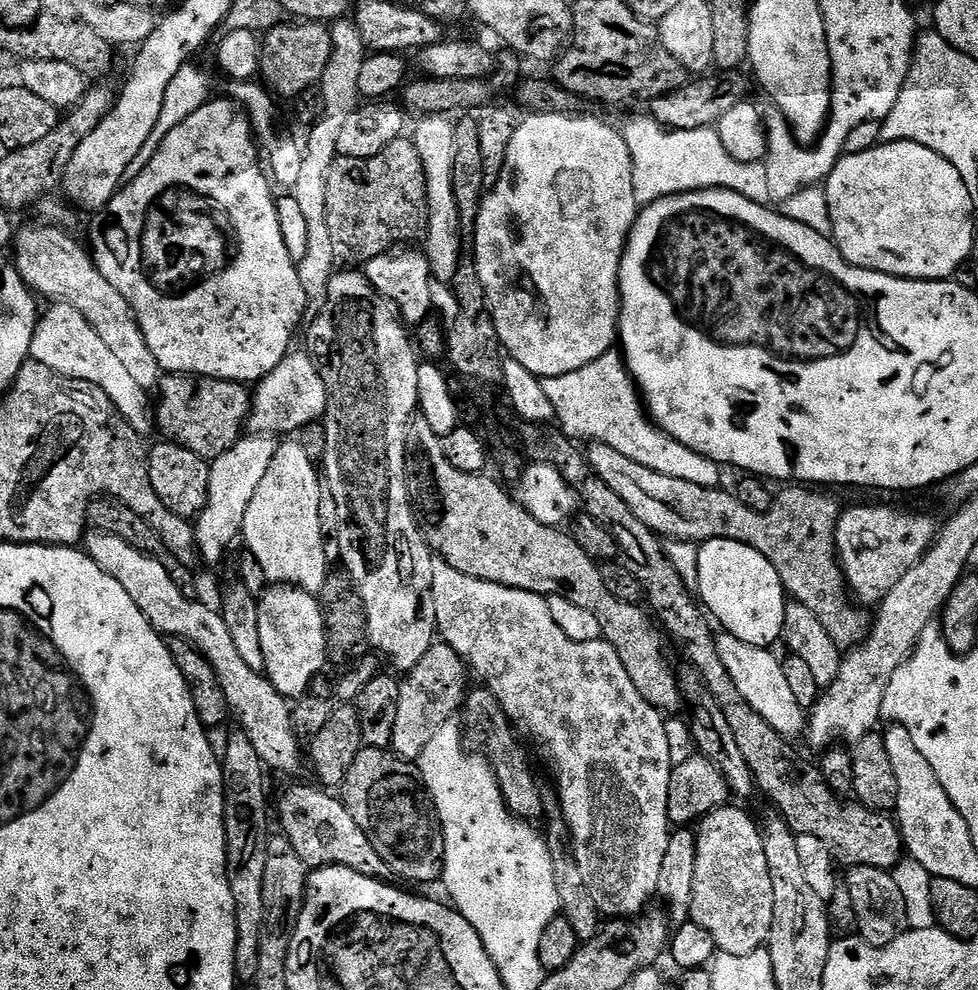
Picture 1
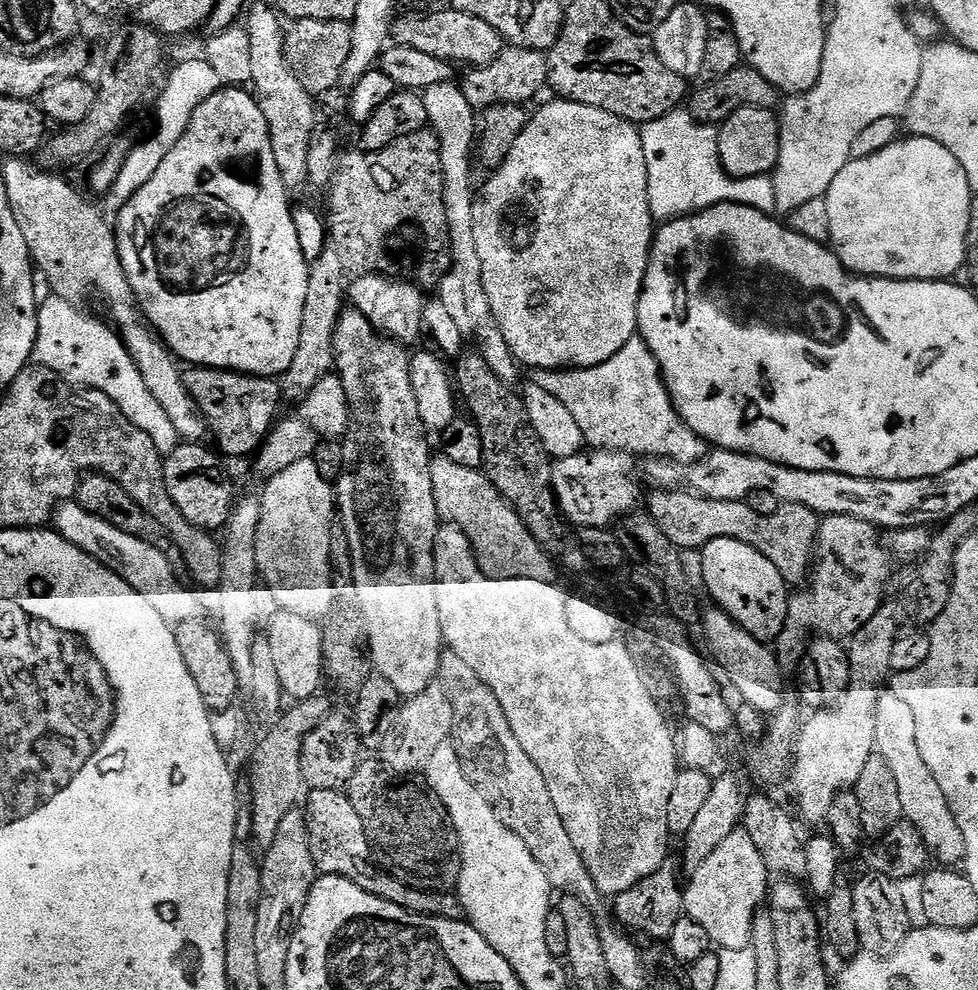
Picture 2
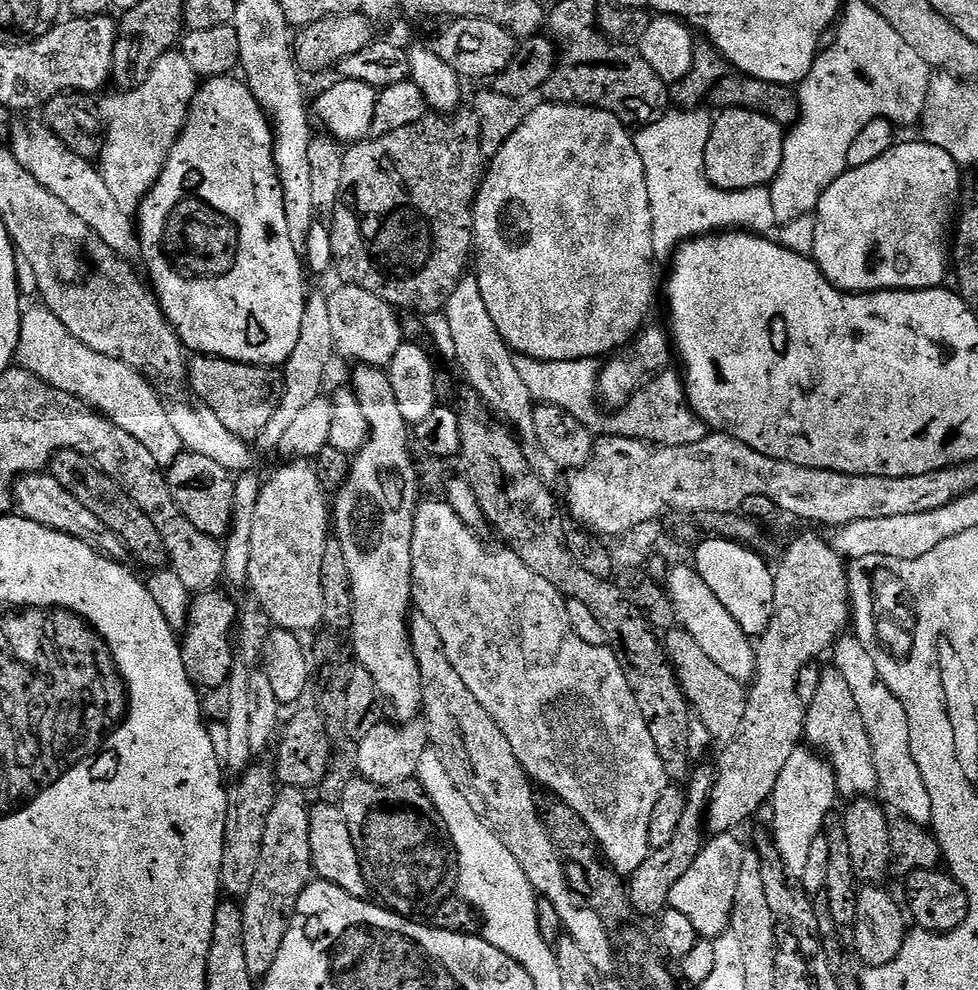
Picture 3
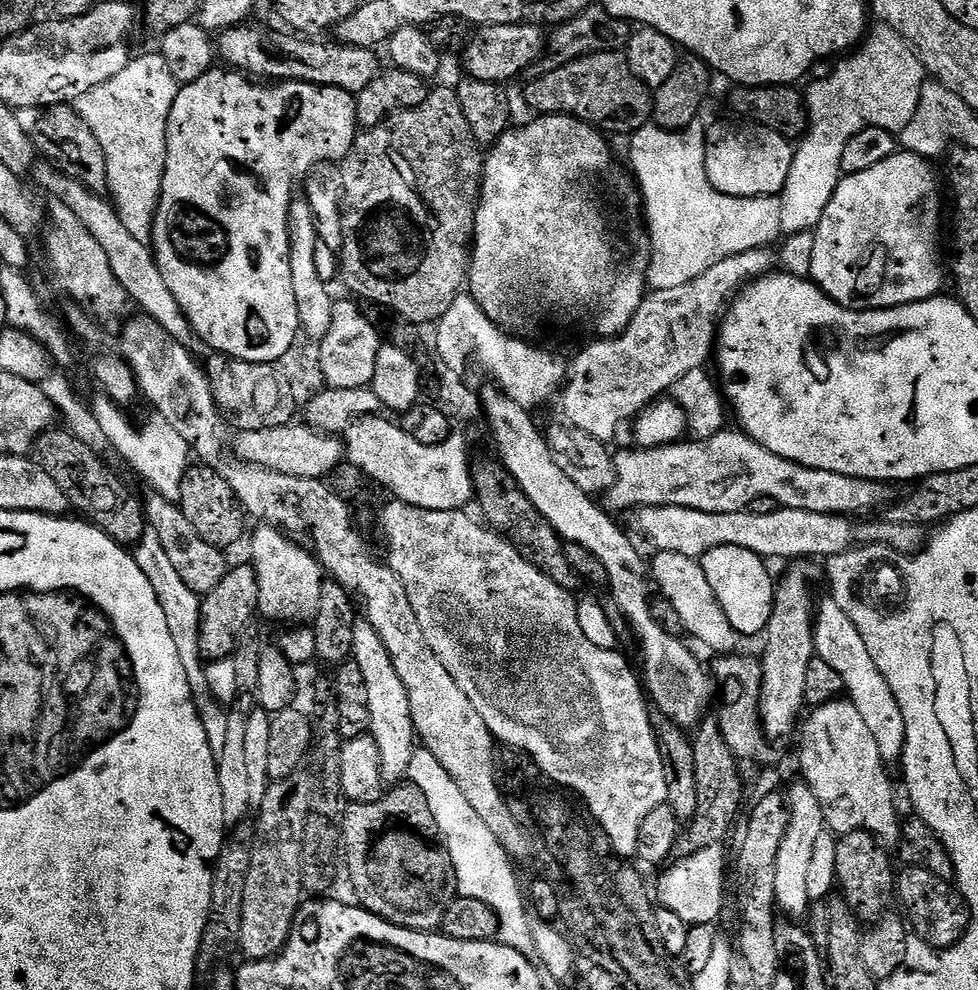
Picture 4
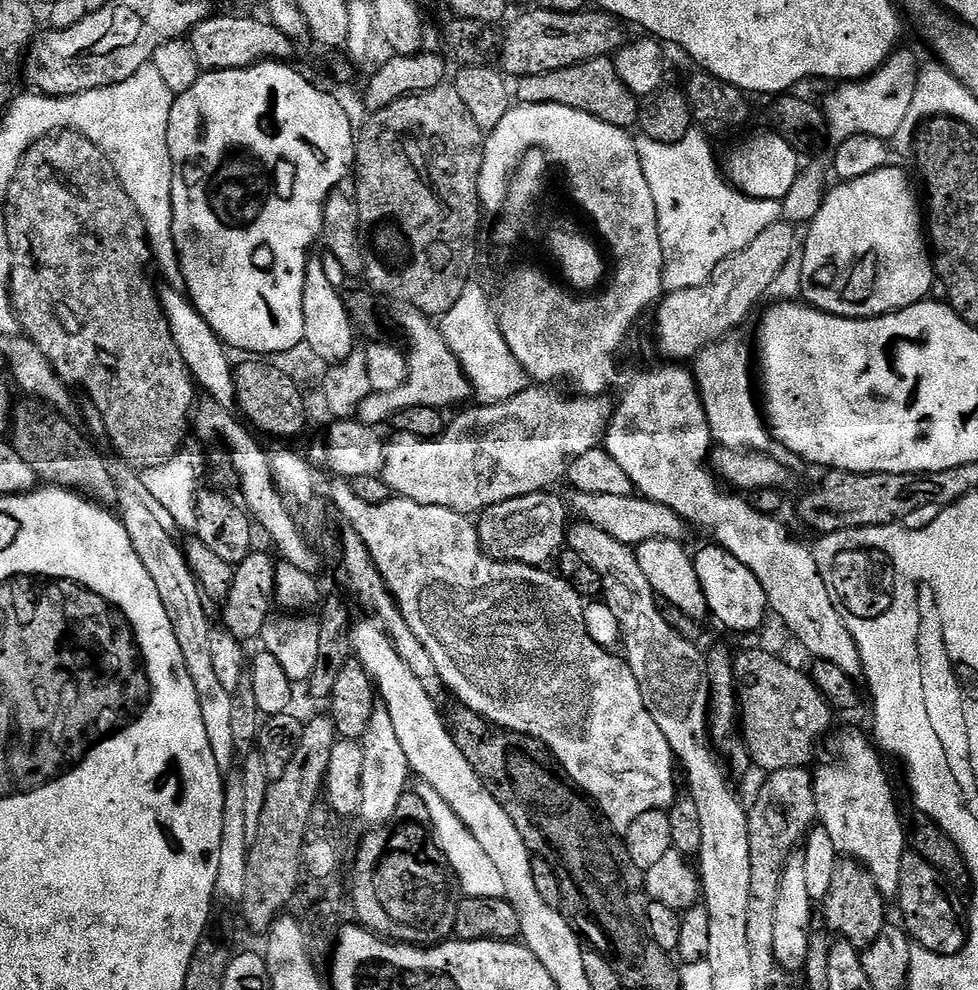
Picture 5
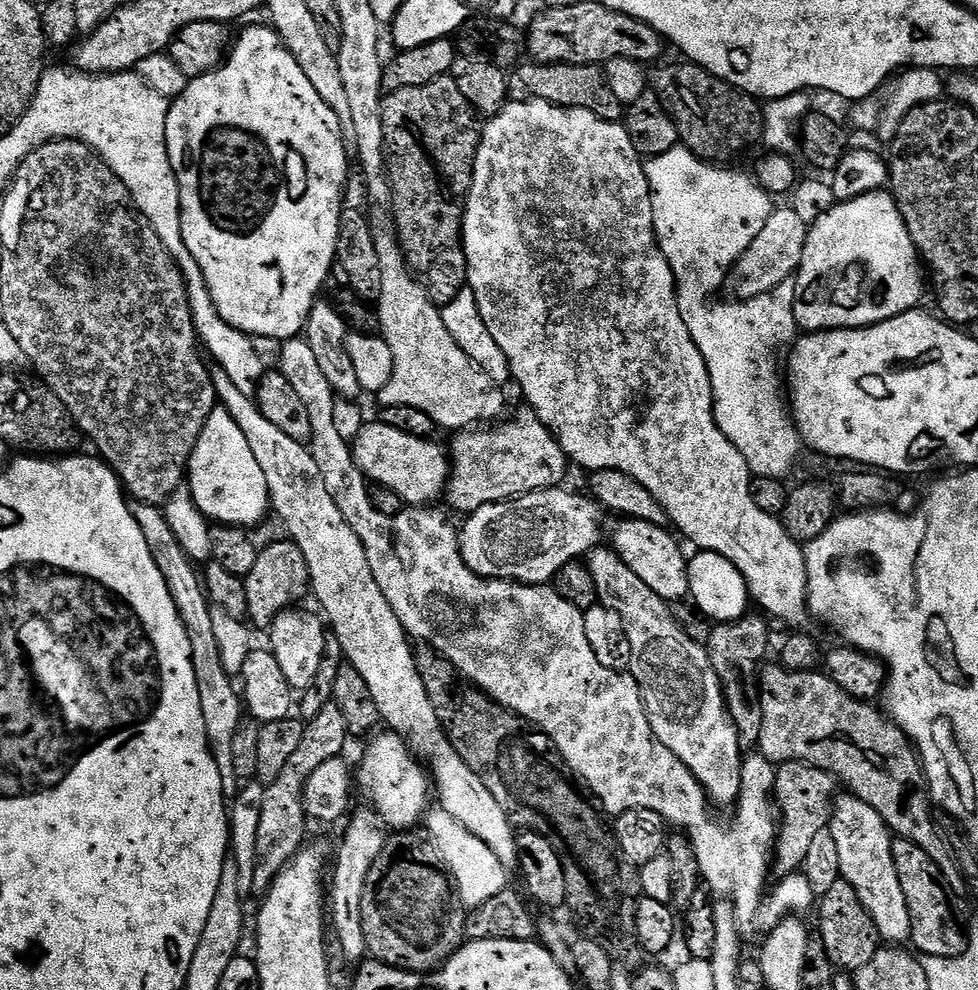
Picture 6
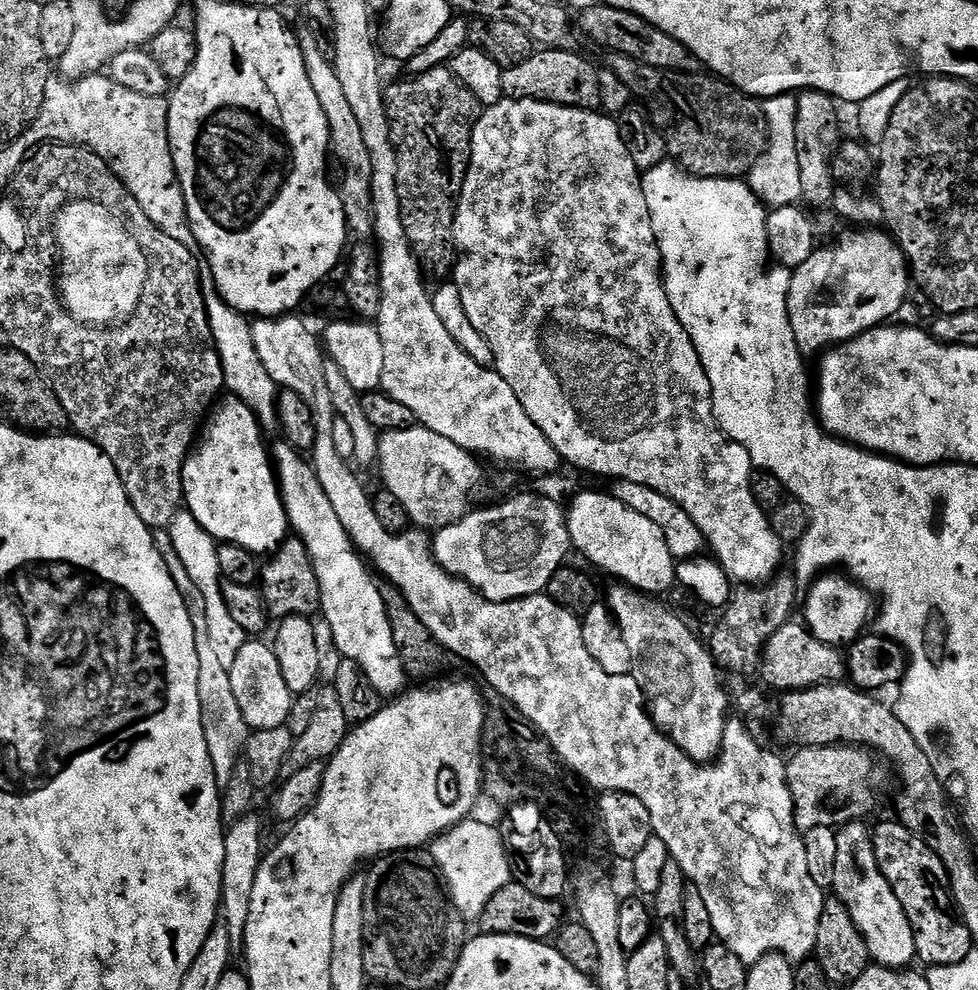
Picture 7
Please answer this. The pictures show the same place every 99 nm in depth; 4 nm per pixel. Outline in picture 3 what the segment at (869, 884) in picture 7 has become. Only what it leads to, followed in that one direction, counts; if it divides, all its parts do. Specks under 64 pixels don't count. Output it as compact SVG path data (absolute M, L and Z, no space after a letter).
M834 666L825 667L821 671L818 690L814 693L814 698L807 701L804 740L827 760L836 776L836 790L841 797L868 798L877 791L870 734L866 734L862 714L858 714L850 682L846 682L846 678L842 678L842 674Z

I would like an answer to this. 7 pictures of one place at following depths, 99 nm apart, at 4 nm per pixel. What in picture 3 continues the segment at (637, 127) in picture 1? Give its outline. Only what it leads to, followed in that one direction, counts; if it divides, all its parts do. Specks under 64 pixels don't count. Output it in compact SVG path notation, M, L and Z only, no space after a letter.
M672 110L659 120L641 127L640 136L638 132L635 137L638 154L642 154L642 164L646 166L646 186L650 186L650 210L654 214L654 254L657 261L671 261L676 249L684 241L694 240L697 236L716 234L721 230L747 230L768 234L771 233L771 228L777 227L772 193L767 187L727 192L709 182L704 173L704 155L706 142L712 133L712 121L713 117L707 116L704 110Z

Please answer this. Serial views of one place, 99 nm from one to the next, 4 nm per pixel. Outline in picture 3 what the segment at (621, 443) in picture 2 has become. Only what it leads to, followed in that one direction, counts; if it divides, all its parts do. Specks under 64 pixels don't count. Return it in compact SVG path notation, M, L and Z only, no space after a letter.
M576 362L567 364L549 364L546 383L543 385L547 403L554 404L558 408L565 408L567 412L577 416L593 434L607 434L610 436L625 436L631 440L647 440L650 444L665 444L666 446L686 446L694 442L702 442L702 438L706 438L710 434L710 429L699 416L692 410L691 404L688 402L686 395L686 384L682 379L679 371L664 370L655 378L649 379L647 383L641 387L636 395L631 396L629 400L619 405L615 409L613 416L604 417L602 413L596 409L598 405L598 388L595 383L584 384L586 382L584 376L576 376Z

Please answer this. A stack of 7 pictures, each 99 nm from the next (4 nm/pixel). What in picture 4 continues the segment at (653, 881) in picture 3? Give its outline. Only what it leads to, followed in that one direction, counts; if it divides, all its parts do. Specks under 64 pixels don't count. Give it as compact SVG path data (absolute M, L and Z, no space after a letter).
M705 715L696 725L691 741L694 750L694 775L698 782L698 810L694 810L694 818L687 821L676 840L674 852L680 858L698 854L698 850L706 850L706 846L727 841L728 831L731 830L732 823L740 812L740 803L744 800L744 780L740 777L742 764L726 742L719 719L715 715Z

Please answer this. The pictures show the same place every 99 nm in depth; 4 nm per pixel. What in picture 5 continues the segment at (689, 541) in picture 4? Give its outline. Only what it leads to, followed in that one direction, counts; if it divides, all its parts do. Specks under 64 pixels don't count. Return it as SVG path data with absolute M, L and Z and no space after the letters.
M576 492L573 495L572 508L579 519L586 524L598 526L598 530L606 530L610 538L629 546L635 546L651 540L679 540L690 532L689 525L683 518L674 514L668 506L662 506L653 500L646 500L639 494L623 496L622 494L586 494Z

